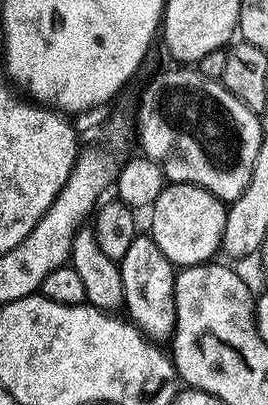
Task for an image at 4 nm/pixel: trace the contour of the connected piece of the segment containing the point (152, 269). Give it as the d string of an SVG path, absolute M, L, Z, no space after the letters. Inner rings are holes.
M137 234L134 242L130 242L130 250L118 262L120 277L124 287L123 307L128 308L127 315L138 322L145 333L173 331L176 323L176 273L177 269L158 250L151 235Z

